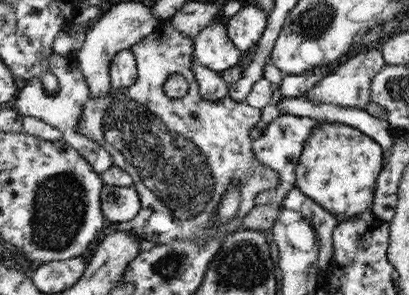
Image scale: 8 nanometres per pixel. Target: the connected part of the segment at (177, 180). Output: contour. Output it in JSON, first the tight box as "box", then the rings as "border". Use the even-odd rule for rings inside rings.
{"box":[76,19,281,245],"border":[[[160,19],[160,24],[153,29],[153,32],[149,33],[147,37],[143,37],[130,49],[136,57],[136,68],[139,71],[135,83],[121,89],[121,91],[115,91],[115,89],[111,88],[108,98],[90,97],[87,99],[87,102],[83,105],[81,119],[79,119],[78,124],[76,125],[77,133],[89,138],[89,140],[99,142],[99,144],[101,144],[101,148],[109,152],[114,164],[131,175],[131,178],[133,179],[133,188],[135,188],[137,194],[140,195],[141,210],[137,213],[137,216],[131,221],[116,224],[113,226],[113,230],[131,231],[131,233],[135,233],[143,237],[146,242],[151,242],[152,245],[165,244],[177,239],[195,239],[195,241],[201,242],[201,245],[203,245],[203,241],[208,242],[216,235],[217,237],[221,236],[221,238],[224,238],[229,233],[239,230],[242,228],[243,219],[256,208],[258,203],[257,196],[262,192],[267,192],[267,190],[275,190],[275,188],[279,186],[279,182],[281,182],[281,178],[279,178],[279,173],[277,173],[277,171],[273,171],[271,167],[265,167],[265,165],[257,159],[252,147],[254,141],[249,137],[249,130],[260,123],[260,119],[263,116],[263,110],[261,108],[249,106],[245,100],[235,102],[230,96],[216,101],[203,100],[203,98],[200,98],[200,94],[198,93],[199,85],[197,85],[197,79],[195,78],[195,71],[193,71],[195,46],[193,42],[191,42],[191,38],[181,33],[177,27],[174,27],[169,23],[169,21],[165,21],[165,19]],[[173,74],[181,74],[181,76],[183,76],[183,78],[188,82],[187,94],[185,94],[182,99],[172,99],[163,91],[163,84],[165,84],[165,82],[169,80],[169,76],[173,76]],[[233,182],[241,182],[241,203],[239,204],[237,216],[233,217],[233,220],[227,221],[227,223],[213,223],[213,218],[217,215],[217,210],[224,198],[224,194],[228,192],[229,186],[232,186]]]}

